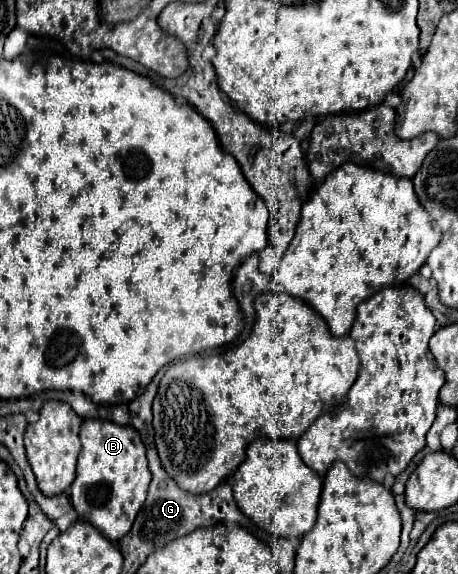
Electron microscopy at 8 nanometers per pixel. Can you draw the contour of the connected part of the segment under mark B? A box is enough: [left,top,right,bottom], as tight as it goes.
[70,419,150,543]

